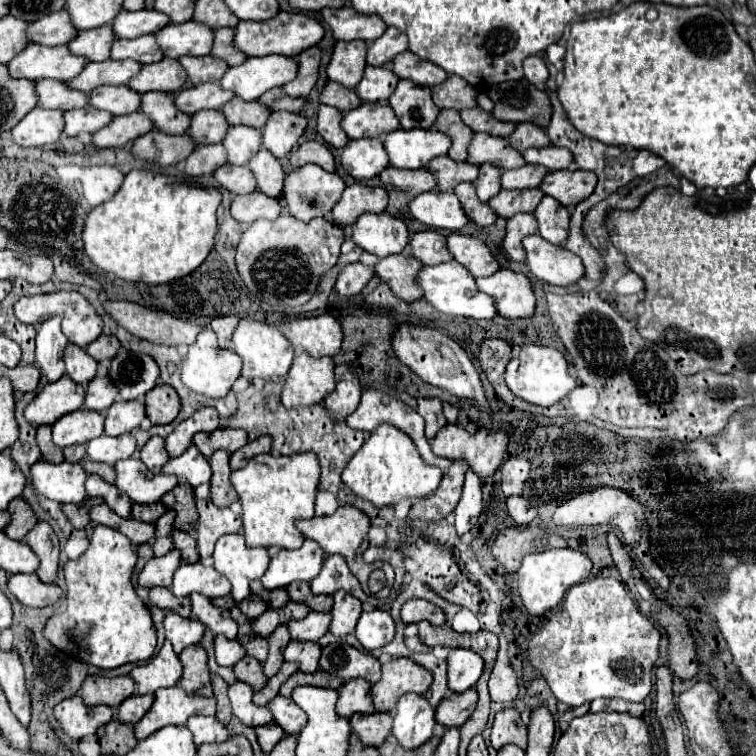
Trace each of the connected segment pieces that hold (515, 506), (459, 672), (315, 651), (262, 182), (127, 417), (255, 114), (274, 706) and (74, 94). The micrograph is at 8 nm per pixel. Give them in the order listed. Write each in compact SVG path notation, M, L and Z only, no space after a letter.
M509 496L507 498L507 510L511 514L511 518L519 524L519 526L527 526L535 516L537 516L537 508L529 504L529 500L521 498L521 496Z
M455 648L449 652L449 688L453 692L465 692L479 680L483 672L483 660L477 652L467 648Z
M289 642L285 648L285 660L299 662L301 672L315 672L315 664L319 664L321 646L317 642Z
M261 148L249 162L249 168L253 170L255 178L257 178L257 190L261 190L267 196L277 198L283 190L283 182L285 182L285 170L281 166L281 162L269 154L269 150Z
M113 402L105 412L105 434L121 436L139 428L145 418L145 402Z
M233 98L229 100L223 108L223 114L227 116L229 124L237 126L237 124L245 124L245 126L253 126L253 128L263 128L269 114L273 110L269 110L269 106L253 100L253 102L241 102L241 98Z
M277 696L273 698L269 704L269 710L273 712L273 720L287 732L287 734L297 734L307 718L305 718L305 712L291 700L291 698L285 698L285 696Z
M39 80L37 94L41 108L59 108L59 110L73 110L89 106L89 94L69 88L67 82L57 80Z

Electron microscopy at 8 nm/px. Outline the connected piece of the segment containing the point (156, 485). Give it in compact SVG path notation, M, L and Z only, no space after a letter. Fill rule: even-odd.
M121 460L115 464L117 468L117 486L123 490L133 502L151 504L161 500L163 494L177 486L177 478L169 474L153 474L145 468L141 460Z

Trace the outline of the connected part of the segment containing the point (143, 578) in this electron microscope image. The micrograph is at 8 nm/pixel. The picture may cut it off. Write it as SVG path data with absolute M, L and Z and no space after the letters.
M173 548L171 552L167 552L161 558L149 560L147 566L139 574L139 586L145 586L145 588L165 586L165 588L169 588L179 564L181 564L181 552L177 548Z

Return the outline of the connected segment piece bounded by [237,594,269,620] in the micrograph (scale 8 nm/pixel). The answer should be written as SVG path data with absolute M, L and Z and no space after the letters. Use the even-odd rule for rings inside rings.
M251 594L249 598L245 598L243 602L239 602L237 604L239 608L241 608L241 612L247 616L247 618L251 618L251 620L255 620L257 616L261 616L269 606L261 600L261 598L257 598L255 594Z

